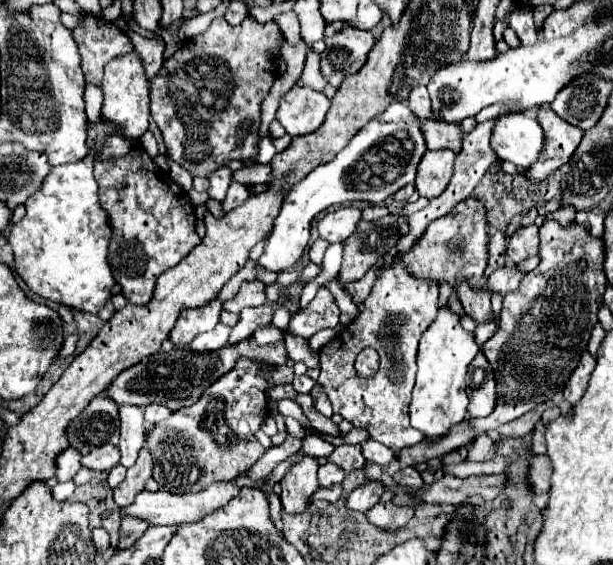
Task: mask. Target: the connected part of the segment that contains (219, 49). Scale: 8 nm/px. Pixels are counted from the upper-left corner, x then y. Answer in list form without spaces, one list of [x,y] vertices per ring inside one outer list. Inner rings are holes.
[[[250,16],[240,26],[230,26],[224,18],[216,18],[206,32],[186,40],[172,58],[164,60],[162,72],[150,82],[150,112],[162,132],[170,160],[178,162],[192,176],[202,178],[208,178],[232,160],[256,160],[260,104],[278,78],[278,62],[274,66],[274,58],[280,58],[282,42],[286,38],[272,20],[258,24]]]

